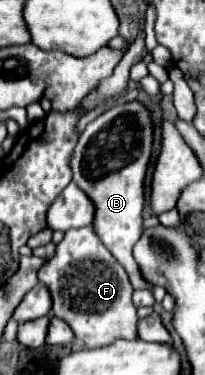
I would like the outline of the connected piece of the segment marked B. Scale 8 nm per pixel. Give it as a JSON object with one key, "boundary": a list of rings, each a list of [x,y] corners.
{"boundary":[[[140,101],[120,103],[84,129],[70,167],[74,183],[94,201],[94,233],[108,247],[108,251],[122,263],[134,289],[150,285],[142,279],[140,267],[132,257],[132,247],[142,235],[142,209],[144,209],[144,175],[152,151],[152,119]]]}

